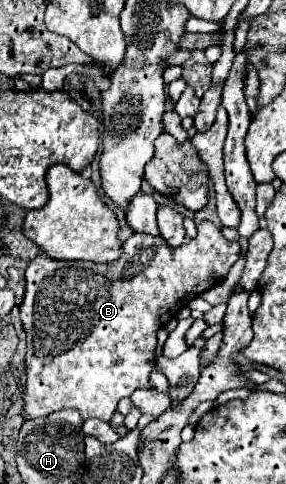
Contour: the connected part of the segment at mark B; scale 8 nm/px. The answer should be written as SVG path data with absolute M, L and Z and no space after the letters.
M202 220L198 224L198 234L196 238L186 238L184 244L180 244L178 248L168 248L168 244L164 244L162 236L148 236L148 234L140 234L134 232L126 242L124 242L124 254L116 260L116 262L106 262L106 264L92 264L88 260L48 260L48 256L44 256L40 252L40 256L36 256L36 260L28 262L26 268L26 294L24 294L24 302L20 306L20 318L28 336L28 352L26 352L26 364L28 364L28 372L26 372L26 392L24 392L24 414L26 418L42 418L48 416L56 410L62 408L76 408L82 416L82 420L88 418L98 418L108 422L116 410L116 402L122 396L130 396L136 388L150 388L148 376L156 364L156 332L178 314L180 308L188 306L190 300L194 300L196 296L200 296L202 292L210 290L212 286L216 286L216 282L222 282L228 274L228 270L232 268L232 264L238 260L240 256L240 244L238 242L228 242L222 232L214 226L212 220Z

